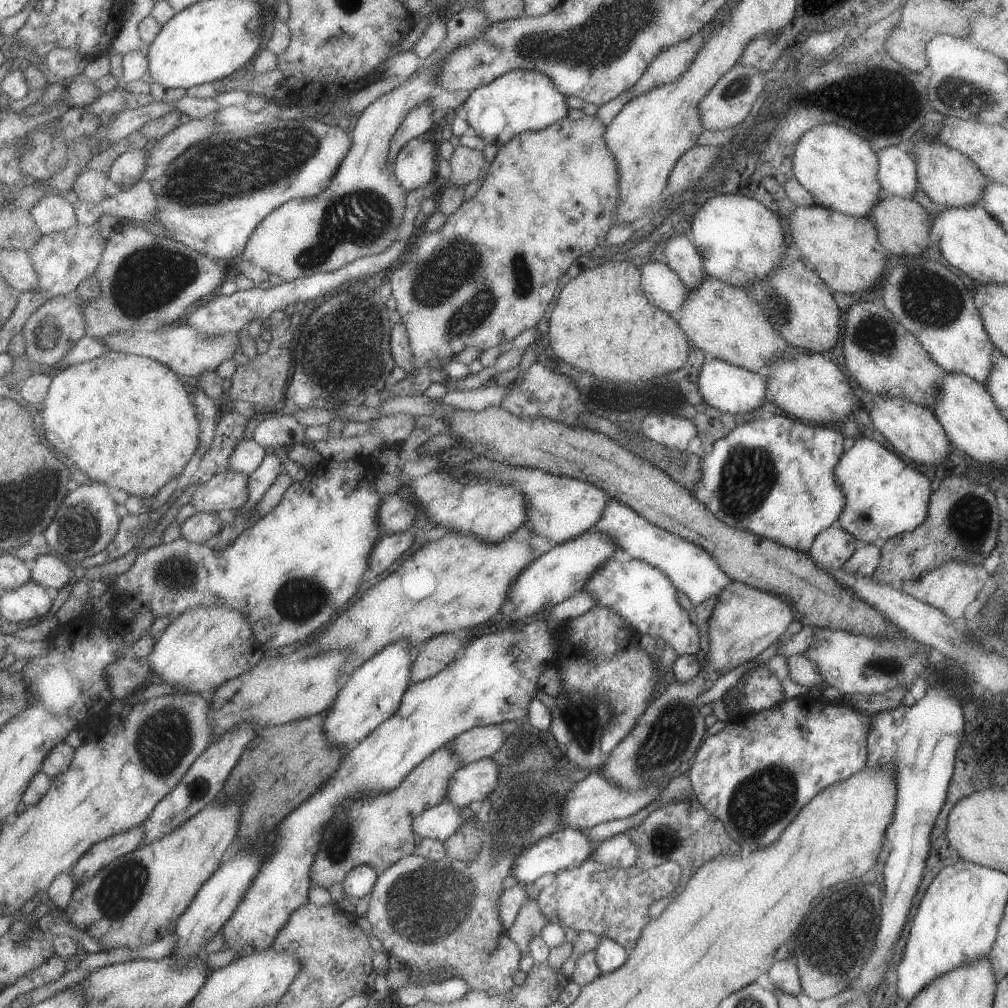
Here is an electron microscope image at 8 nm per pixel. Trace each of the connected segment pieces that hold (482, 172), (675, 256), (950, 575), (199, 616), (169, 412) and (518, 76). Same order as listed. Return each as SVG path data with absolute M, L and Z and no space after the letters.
M458 145L452 154L451 178L448 184L467 188L474 180L486 178L490 164L487 162L483 151Z
M673 236L663 248L665 264L681 279L681 282L693 290L704 279L701 256L692 242L684 236Z
M947 561L944 565L917 577L902 582L902 591L923 604L928 604L945 613L954 621L962 621L963 608L977 598L979 590L985 586L990 575L982 566L970 565L961 561Z
M202 606L177 616L159 637L147 660L160 681L210 696L227 681L259 665L265 659L263 652L244 613L225 606Z
M109 351L107 354L85 361L76 365L71 365L65 368L62 372L54 376L50 391L44 400L43 408L43 427L45 428L45 439L50 446L59 448L63 452L67 452L69 458L73 458L77 466L91 476L93 482L108 484L110 487L123 489L130 495L149 498L155 496L167 482L171 484L171 480L175 476L182 474L187 468L187 464L191 462L191 458L197 454L200 449L200 417L196 411L196 404L193 404L184 379L180 374L177 374L172 368L169 368L165 363L159 362L151 357L126 353L123 351Z
M519 69L476 88L463 105L467 122L477 135L498 147L525 131L540 131L569 114L568 96L545 74L538 70Z

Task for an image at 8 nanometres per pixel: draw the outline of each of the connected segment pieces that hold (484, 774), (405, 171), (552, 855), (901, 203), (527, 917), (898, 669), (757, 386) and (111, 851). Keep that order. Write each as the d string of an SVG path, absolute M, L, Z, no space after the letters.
M490 757L463 765L451 780L447 798L460 809L489 799L496 792L501 770Z
M422 137L414 138L396 156L394 162L396 178L408 192L425 187L437 177L439 159L433 142Z
M564 828L552 835L546 836L539 843L532 844L528 850L516 856L515 866L512 868L512 876L527 884L543 883L549 879L551 874L564 871L583 864L589 855L596 850L599 842L592 842L585 839L581 829Z
M883 195L870 209L870 218L875 225L879 244L886 252L893 256L925 256L929 248L929 229L933 216L930 215L912 198L904 199L900 196Z
M538 899L529 900L521 908L515 924L508 930L509 936L519 945L522 956L531 954L531 941L541 937L550 920L541 912Z
M816 628L812 632L808 649L803 653L818 668L819 674L826 686L833 687L842 696L866 696L869 700L875 695L903 687L908 689L915 677L929 666L929 650L927 645L922 645L909 638L901 639L874 639L863 635L856 635L842 630L830 628Z
M707 357L700 368L697 386L702 399L714 409L732 415L751 412L759 408L761 404L768 402L768 390L766 380L761 374L750 370L733 366L732 364Z
M144 826L135 827L92 846L71 870L77 886L91 880L114 860L136 851L143 844L145 835Z

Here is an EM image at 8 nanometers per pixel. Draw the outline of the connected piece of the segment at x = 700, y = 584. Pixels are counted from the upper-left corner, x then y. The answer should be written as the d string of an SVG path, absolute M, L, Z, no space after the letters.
M611 500L605 506L603 515L591 530L611 537L617 548L621 548L632 559L642 560L657 567L672 582L676 590L688 596L693 604L699 604L707 597L717 597L719 591L722 591L723 587L727 587L731 582L706 550L651 524L640 513L636 513L632 508L619 501Z

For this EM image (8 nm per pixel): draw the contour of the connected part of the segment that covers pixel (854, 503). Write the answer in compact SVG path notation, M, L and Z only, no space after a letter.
M854 438L849 450L842 452L833 467L836 483L844 496L837 525L858 543L873 545L876 538L887 540L901 533L911 532L927 516L931 496L930 481L913 464L904 464L893 452L875 440Z

